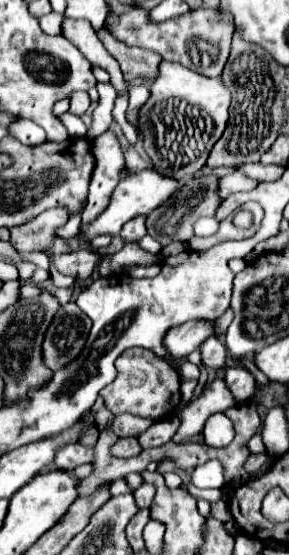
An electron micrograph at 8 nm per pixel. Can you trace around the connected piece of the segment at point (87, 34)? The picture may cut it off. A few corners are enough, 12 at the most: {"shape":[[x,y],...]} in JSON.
{"shape":[[64,19],[62,35],[94,65],[106,69],[118,95],[128,85],[90,21]]}

